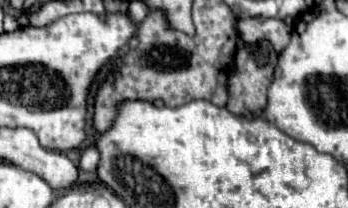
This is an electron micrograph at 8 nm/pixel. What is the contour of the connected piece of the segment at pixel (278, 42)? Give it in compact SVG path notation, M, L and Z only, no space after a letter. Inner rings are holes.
M271 18L271 20L263 20L263 24L259 26L259 34L261 40L269 40L275 48L275 52L281 52L291 38L291 28L279 20L279 18Z

